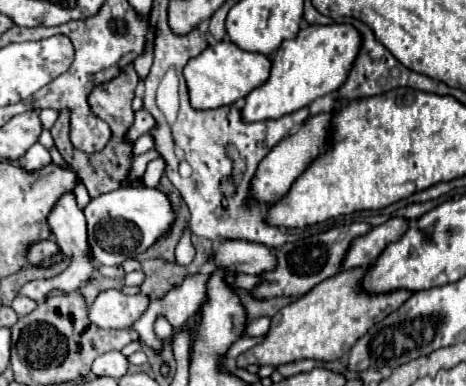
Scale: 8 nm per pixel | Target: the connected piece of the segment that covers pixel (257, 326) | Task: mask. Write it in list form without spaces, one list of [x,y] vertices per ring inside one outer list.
[[[260,317],[248,325],[248,329],[244,331],[244,337],[262,337],[268,331],[268,327],[270,327],[270,319]]]

